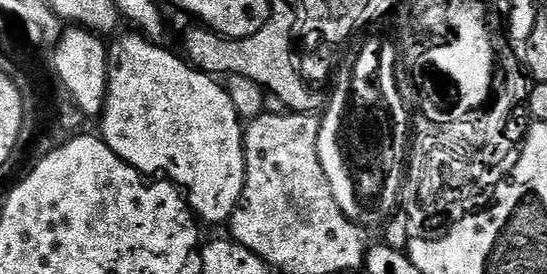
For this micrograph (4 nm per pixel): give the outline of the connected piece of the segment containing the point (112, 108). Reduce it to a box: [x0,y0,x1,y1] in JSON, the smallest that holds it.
[101,33,247,224]

